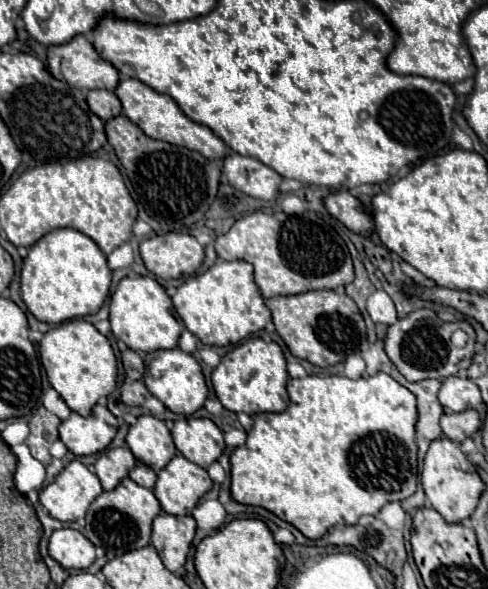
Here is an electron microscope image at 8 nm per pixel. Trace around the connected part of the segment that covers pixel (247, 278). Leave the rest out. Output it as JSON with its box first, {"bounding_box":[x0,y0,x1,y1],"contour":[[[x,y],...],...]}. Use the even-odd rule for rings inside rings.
{"bounding_box":[172,261,270,347],"contour":[[[218,261],[210,269],[192,275],[176,289],[176,295],[172,297],[172,305],[180,315],[180,319],[184,321],[186,329],[194,333],[204,345],[220,345],[220,347],[236,345],[244,337],[264,329],[264,325],[270,321],[270,309],[264,305],[264,299],[254,283],[252,271],[254,269],[248,261]]]}

